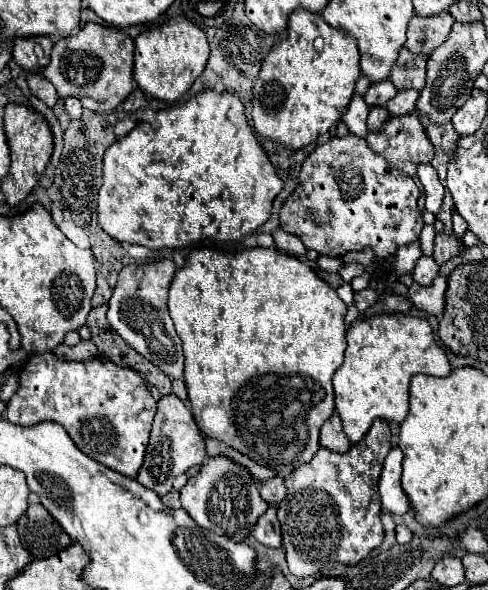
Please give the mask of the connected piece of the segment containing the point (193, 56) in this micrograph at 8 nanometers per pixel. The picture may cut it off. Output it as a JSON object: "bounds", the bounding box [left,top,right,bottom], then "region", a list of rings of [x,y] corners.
{"bounds":[134,16,210,102],"region":[[[176,16],[160,26],[152,26],[148,30],[144,30],[136,38],[134,80],[142,88],[142,92],[146,92],[158,100],[174,102],[202,74],[206,60],[208,60],[208,52],[210,52],[210,48],[208,48],[206,32],[200,26],[192,24],[188,18]]]}

